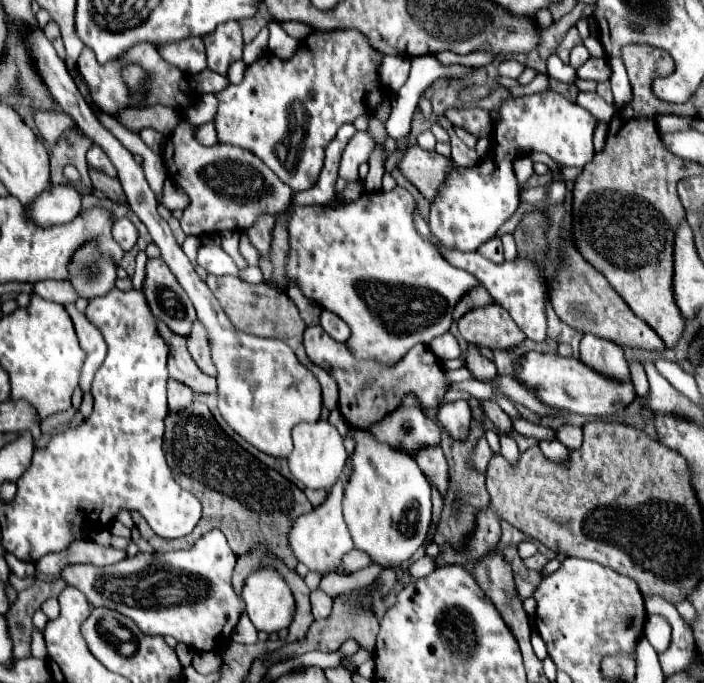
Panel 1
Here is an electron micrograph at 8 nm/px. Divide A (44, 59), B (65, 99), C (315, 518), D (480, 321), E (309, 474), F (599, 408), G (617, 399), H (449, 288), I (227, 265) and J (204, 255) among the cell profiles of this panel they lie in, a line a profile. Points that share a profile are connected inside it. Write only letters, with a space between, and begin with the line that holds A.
A B
C
D
E
F G
H
I J

